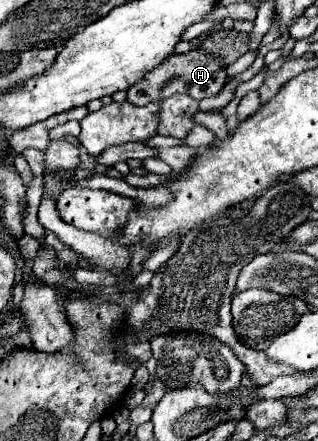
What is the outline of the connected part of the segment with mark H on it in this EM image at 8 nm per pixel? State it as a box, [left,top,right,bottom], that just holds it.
[127,48,225,106]

